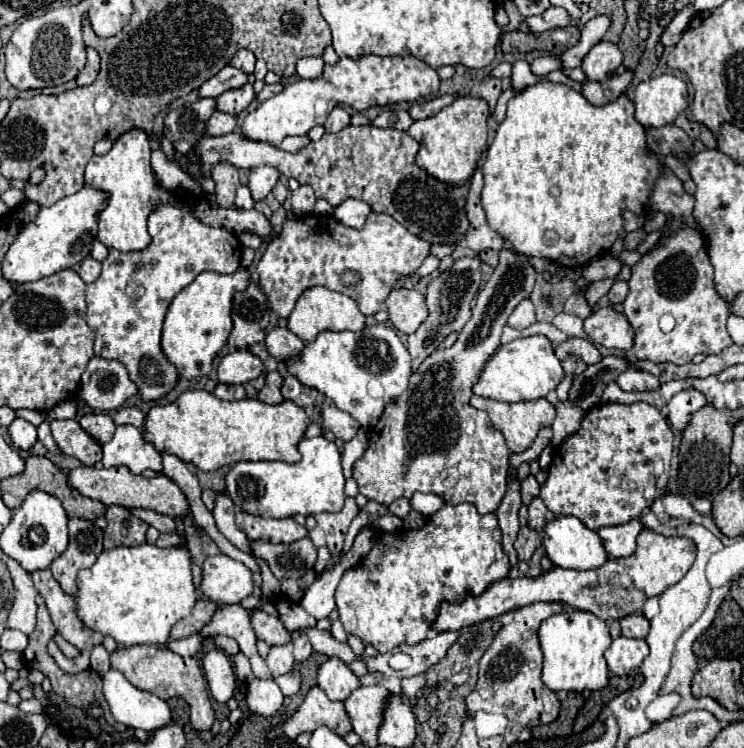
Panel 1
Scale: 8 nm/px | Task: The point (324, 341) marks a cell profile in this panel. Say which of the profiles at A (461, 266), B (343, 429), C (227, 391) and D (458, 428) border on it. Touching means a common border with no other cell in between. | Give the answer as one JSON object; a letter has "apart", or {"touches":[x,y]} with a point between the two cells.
{"A":{"touches":[410,357]},"B":{"touches":[345,412]},"C":"apart","D":{"touches":[392,402]}}

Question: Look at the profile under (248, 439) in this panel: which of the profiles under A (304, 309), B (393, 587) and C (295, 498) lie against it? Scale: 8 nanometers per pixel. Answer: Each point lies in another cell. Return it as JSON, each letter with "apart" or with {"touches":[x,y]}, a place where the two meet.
{"A":"apart","B":"apart","C":{"touches":[274,460]}}

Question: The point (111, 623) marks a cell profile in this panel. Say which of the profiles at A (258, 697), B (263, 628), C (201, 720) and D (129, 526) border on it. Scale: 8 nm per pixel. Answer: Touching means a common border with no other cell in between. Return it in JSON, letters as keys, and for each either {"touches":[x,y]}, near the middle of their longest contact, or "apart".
{"A":"apart","B":"apart","C":{"touches":[141,644]},"D":{"touches":[125,546]}}

